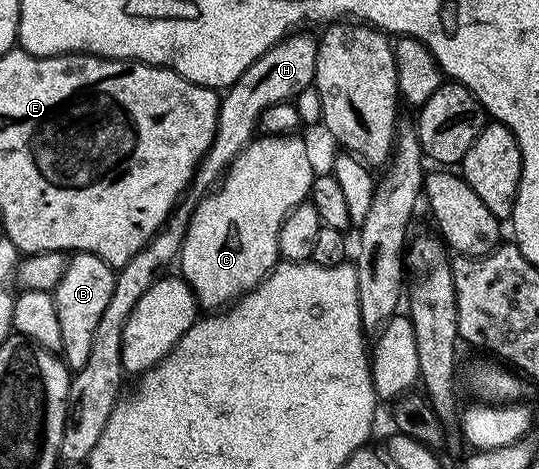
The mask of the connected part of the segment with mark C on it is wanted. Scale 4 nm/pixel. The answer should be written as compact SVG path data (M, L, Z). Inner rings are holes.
M296 133L261 134L253 138L229 165L215 190L201 198L205 199L197 205L192 219L187 220L188 228L178 256L178 271L180 267L179 274L188 282L197 304L205 312L212 313L235 303L246 292L256 288L269 275L272 268L281 262L278 233L282 229L284 218L311 196L312 183L317 177L317 172L312 171L308 147L298 136Z

